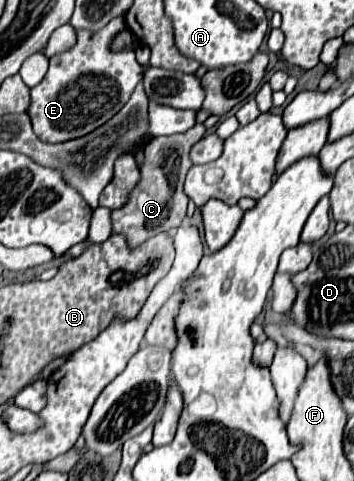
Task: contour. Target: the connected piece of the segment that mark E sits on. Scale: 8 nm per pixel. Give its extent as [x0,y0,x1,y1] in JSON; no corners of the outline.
[28,18,144,142]

